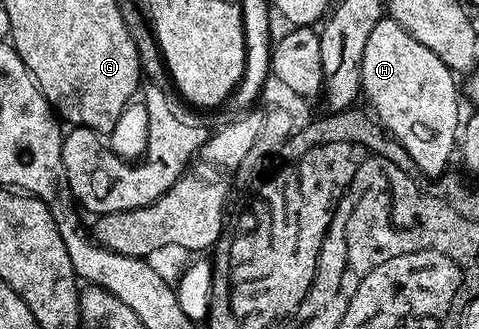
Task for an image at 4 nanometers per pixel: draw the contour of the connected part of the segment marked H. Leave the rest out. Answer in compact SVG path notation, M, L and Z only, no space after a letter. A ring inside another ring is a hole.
M385 17L374 25L370 37L366 37L366 53L362 53L362 85L363 98L368 98L367 106L377 123L410 153L414 165L422 174L439 177L449 170L448 162L454 159L458 147L458 132L462 126L460 115L460 95L456 92L457 76L426 45L414 41L402 25L398 25L390 17Z

